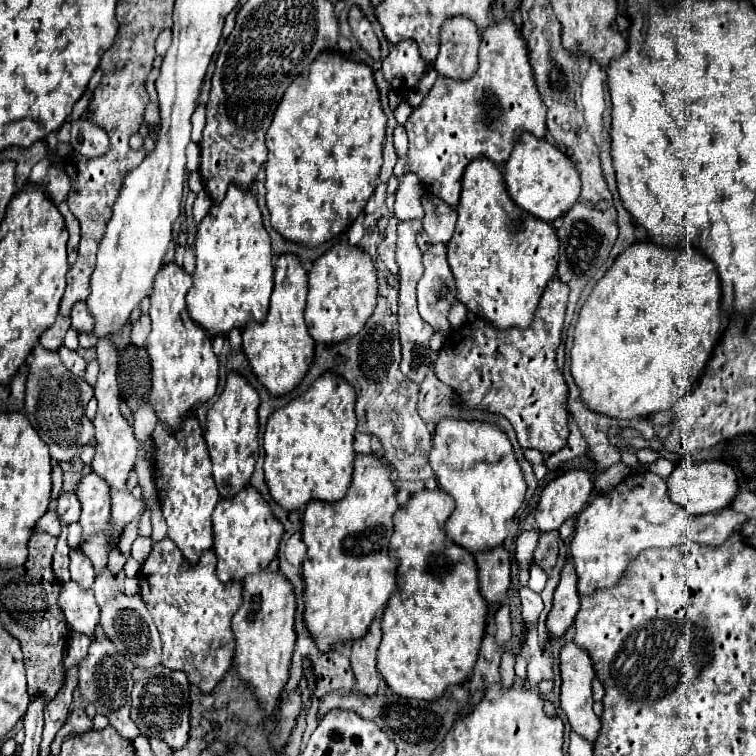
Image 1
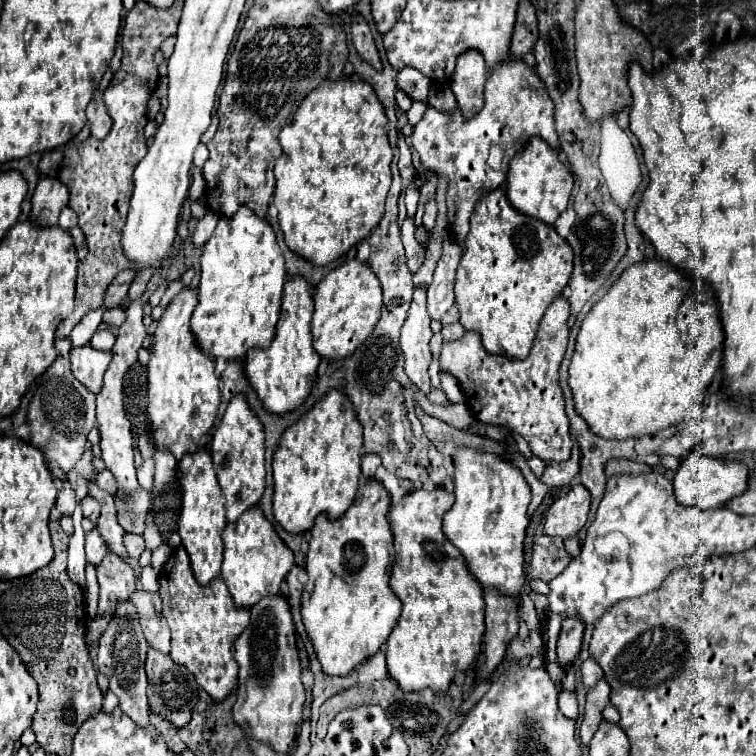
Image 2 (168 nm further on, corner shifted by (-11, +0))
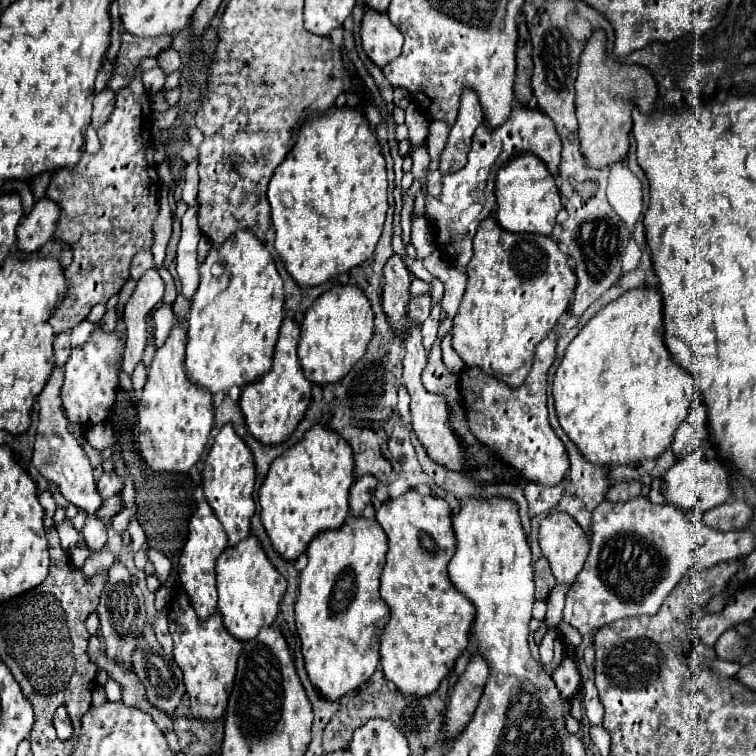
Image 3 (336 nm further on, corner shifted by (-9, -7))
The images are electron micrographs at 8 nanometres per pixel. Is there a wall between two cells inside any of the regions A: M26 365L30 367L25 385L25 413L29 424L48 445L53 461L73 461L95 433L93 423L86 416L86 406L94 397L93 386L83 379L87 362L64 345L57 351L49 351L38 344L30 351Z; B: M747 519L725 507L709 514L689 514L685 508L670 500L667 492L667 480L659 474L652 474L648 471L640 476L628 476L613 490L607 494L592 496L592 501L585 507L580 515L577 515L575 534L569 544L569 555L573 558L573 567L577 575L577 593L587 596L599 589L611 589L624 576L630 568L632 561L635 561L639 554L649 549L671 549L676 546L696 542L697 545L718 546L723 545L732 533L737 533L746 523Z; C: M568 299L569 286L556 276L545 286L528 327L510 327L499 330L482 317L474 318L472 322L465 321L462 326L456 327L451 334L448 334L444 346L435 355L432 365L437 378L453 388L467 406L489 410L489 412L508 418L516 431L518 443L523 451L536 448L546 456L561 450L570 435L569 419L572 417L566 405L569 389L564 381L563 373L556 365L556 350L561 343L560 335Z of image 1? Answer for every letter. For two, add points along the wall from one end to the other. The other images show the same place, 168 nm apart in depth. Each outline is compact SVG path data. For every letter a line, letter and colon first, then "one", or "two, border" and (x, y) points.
A: two, border (57, 351), (56, 353), (60, 361), (75, 375), (82, 378)
B: one
C: one

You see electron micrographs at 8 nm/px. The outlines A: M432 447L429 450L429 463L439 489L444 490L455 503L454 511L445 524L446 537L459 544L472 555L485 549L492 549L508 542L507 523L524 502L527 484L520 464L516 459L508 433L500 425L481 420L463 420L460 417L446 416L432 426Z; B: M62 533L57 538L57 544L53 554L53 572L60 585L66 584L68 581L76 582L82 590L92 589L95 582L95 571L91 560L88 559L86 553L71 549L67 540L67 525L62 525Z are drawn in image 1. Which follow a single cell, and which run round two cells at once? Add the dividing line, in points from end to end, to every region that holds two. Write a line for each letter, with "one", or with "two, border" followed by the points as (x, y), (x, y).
A: one
B: two, border (71, 549), (68, 554), (68, 570), (71, 579)

